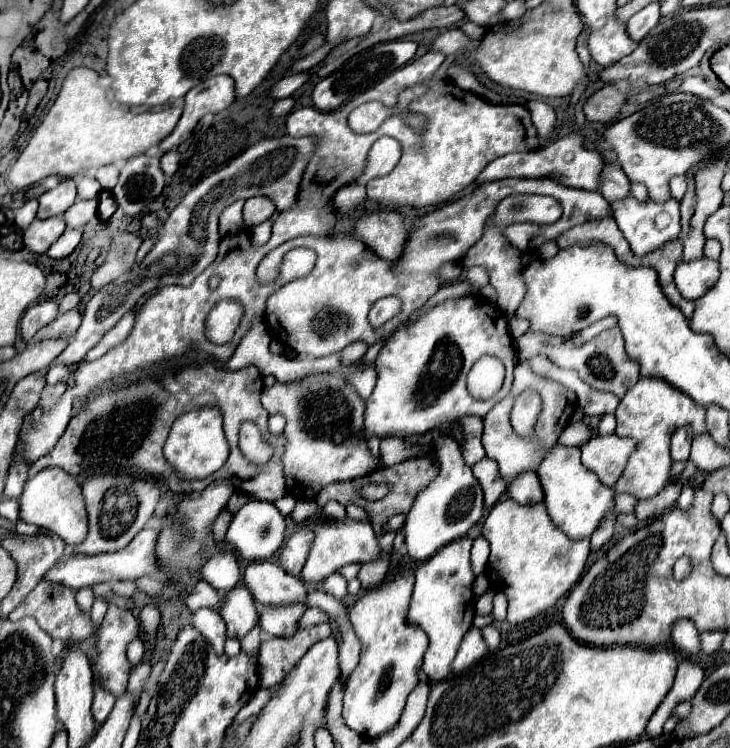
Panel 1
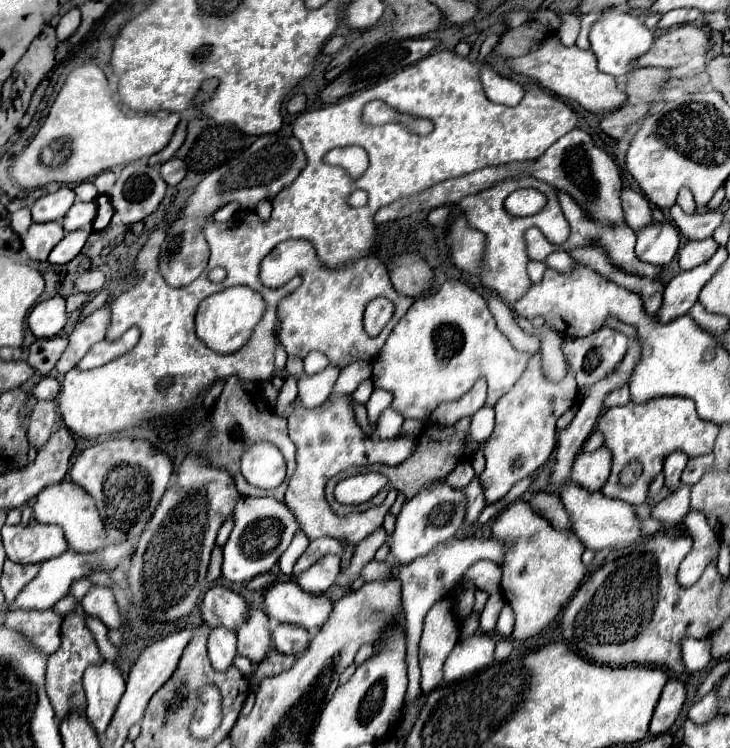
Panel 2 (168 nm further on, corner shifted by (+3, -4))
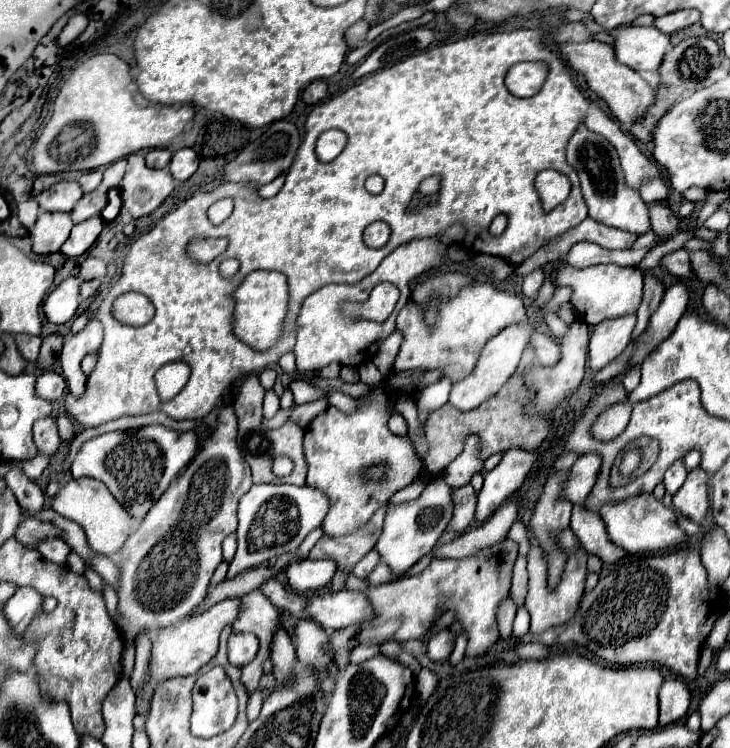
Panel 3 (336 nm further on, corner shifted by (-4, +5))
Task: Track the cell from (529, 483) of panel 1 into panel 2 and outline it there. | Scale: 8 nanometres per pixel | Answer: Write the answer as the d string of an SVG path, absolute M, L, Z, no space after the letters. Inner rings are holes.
M540 491L530 499L530 505L534 507L534 511L540 517L548 519L548 523L552 523L552 527L556 527L560 531L570 531L570 527L572 527L570 515L564 509L560 499L556 499L552 495L546 495L546 491Z

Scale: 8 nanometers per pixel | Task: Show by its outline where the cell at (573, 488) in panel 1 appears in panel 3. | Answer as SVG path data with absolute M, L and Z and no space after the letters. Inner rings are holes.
M639 494L621 502L607 502L599 508L599 516L607 526L607 536L611 542L631 554L659 552L663 548L681 546L685 542L685 534L675 524L675 512L671 508L665 508L653 494Z

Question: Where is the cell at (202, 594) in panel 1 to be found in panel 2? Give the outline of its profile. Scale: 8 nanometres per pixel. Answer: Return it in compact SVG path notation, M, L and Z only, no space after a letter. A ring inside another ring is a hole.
M212 587L202 599L202 619L210 627L226 627L238 631L238 627L248 617L248 603L242 595L226 589L226 587Z

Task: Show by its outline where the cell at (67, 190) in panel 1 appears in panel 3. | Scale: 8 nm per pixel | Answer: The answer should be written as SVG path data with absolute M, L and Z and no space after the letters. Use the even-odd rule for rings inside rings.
M57 182L49 190L37 196L41 210L47 212L71 212L75 202L83 196L83 190L77 182Z

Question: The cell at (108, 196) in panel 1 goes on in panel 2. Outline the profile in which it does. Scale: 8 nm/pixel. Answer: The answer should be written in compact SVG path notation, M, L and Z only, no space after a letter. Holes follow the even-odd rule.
M100 195L100 197L96 199L96 205L98 205L98 215L96 215L96 219L94 219L94 229L96 229L96 231L102 231L102 229L110 223L114 211L112 211L112 203L110 203L108 195Z

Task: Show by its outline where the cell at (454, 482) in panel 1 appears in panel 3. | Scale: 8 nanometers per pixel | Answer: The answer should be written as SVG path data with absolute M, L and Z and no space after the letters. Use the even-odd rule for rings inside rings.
M433 478L423 494L407 504L389 506L381 538L377 542L377 550L381 554L381 562L385 562L395 574L403 574L409 570L417 560L421 560L433 546L437 544L439 536L445 532L447 524L453 518L453 504L451 504L451 488L443 482L443 478Z

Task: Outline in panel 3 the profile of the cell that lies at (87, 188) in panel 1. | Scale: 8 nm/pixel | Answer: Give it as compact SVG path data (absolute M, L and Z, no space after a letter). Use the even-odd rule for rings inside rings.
M91 170L91 172L85 172L81 178L79 178L79 184L83 188L83 192L93 192L99 184L101 184L101 170Z

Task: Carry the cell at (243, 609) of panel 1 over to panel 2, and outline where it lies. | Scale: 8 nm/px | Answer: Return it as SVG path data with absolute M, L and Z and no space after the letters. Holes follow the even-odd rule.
M252 607L252 619L248 619L248 623L244 623L244 627L240 627L236 635L238 635L240 655L248 657L254 665L262 663L272 651L270 623L262 609Z

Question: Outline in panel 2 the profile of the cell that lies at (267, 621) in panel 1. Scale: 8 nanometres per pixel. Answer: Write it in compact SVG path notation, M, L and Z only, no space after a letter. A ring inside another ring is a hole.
M280 623L272 631L272 643L274 647L284 655L296 655L300 657L310 643L310 633L302 627L292 627L286 623Z

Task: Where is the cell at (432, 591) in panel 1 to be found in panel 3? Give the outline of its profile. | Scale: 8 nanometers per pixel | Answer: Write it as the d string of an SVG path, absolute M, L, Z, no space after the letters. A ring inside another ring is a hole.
M449 628L439 630L435 636L431 636L427 644L427 656L433 662L447 662L455 646L455 634Z

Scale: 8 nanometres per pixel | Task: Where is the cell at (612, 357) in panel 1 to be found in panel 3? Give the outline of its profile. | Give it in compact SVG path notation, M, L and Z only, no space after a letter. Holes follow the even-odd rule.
M619 316L613 320L603 320L595 326L589 340L589 368L593 372L601 370L613 362L631 342L631 332L635 328L637 316Z

